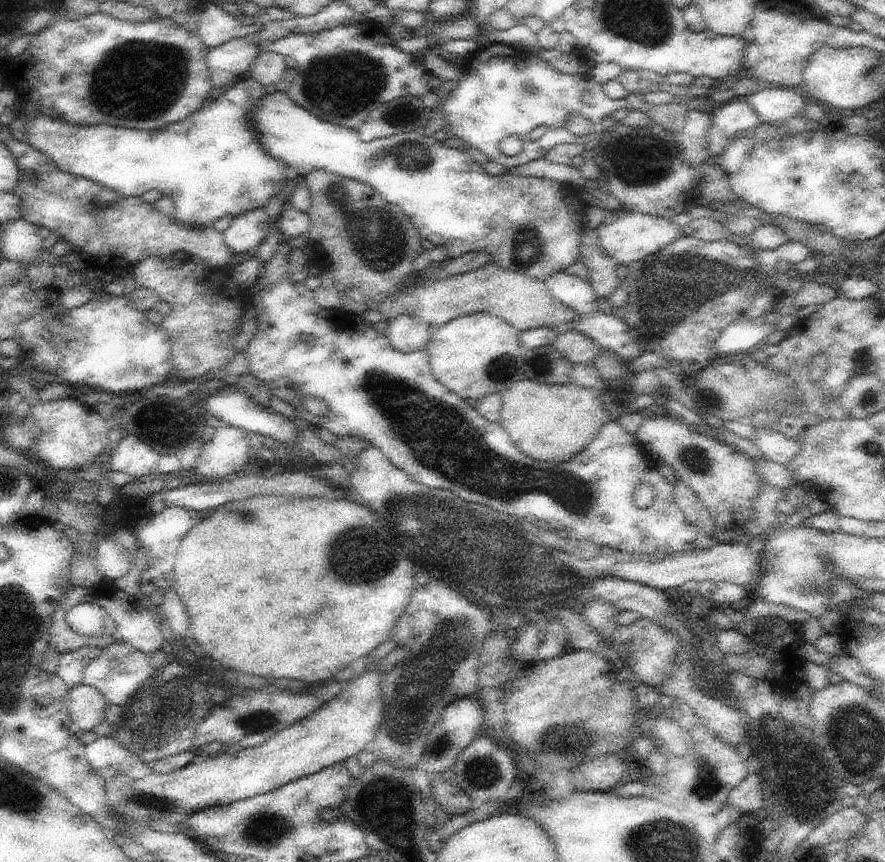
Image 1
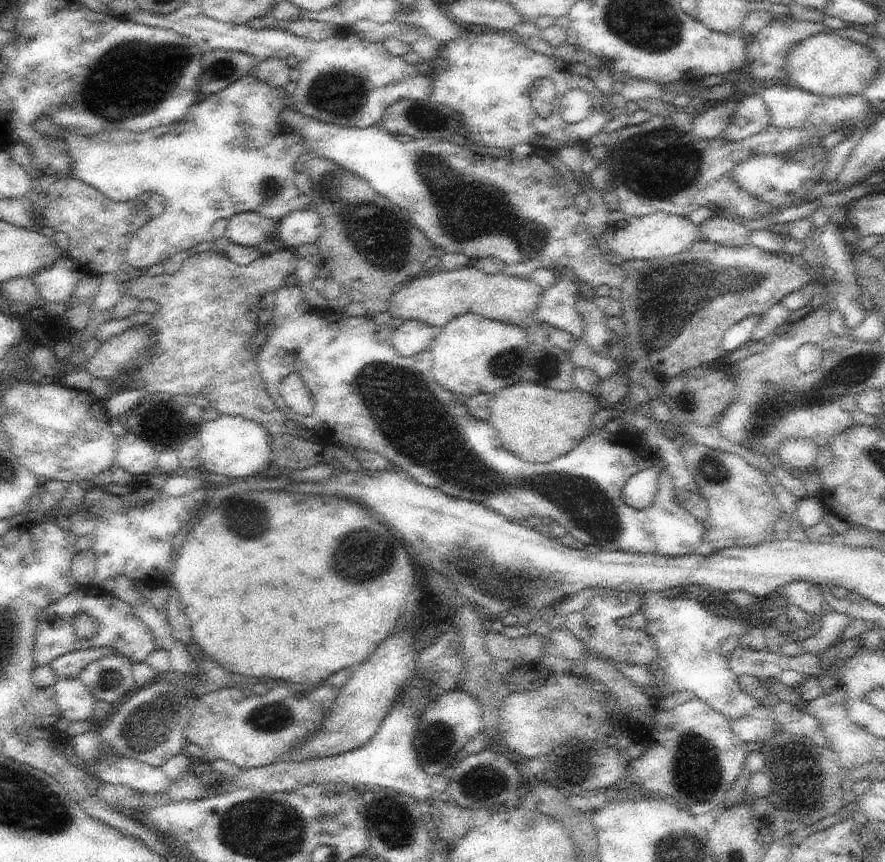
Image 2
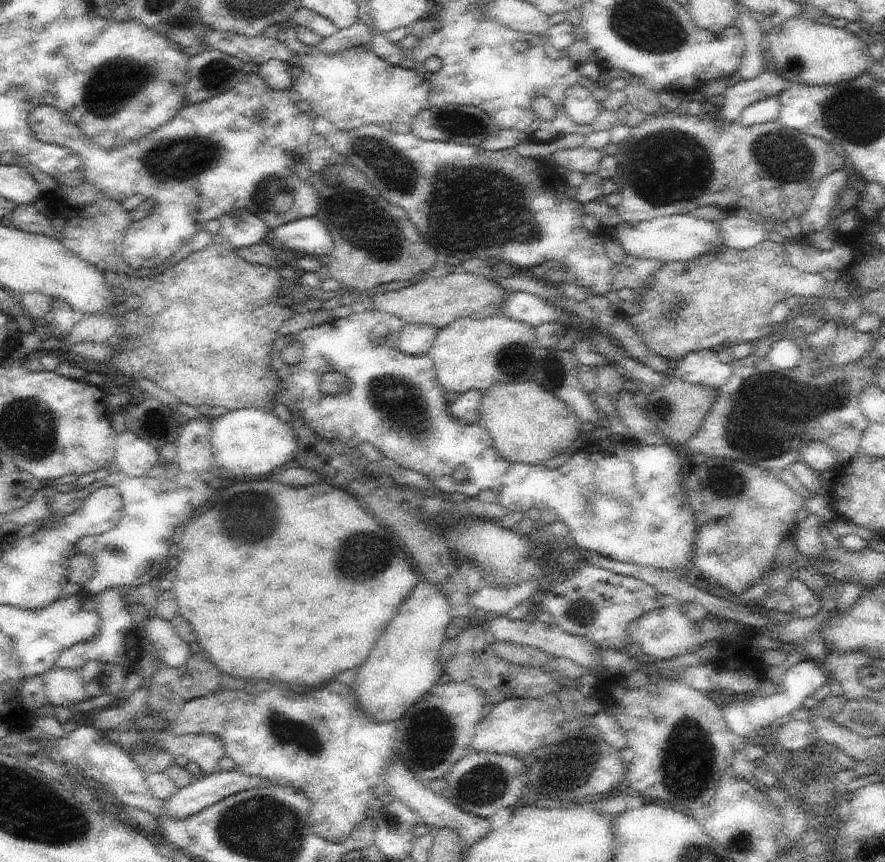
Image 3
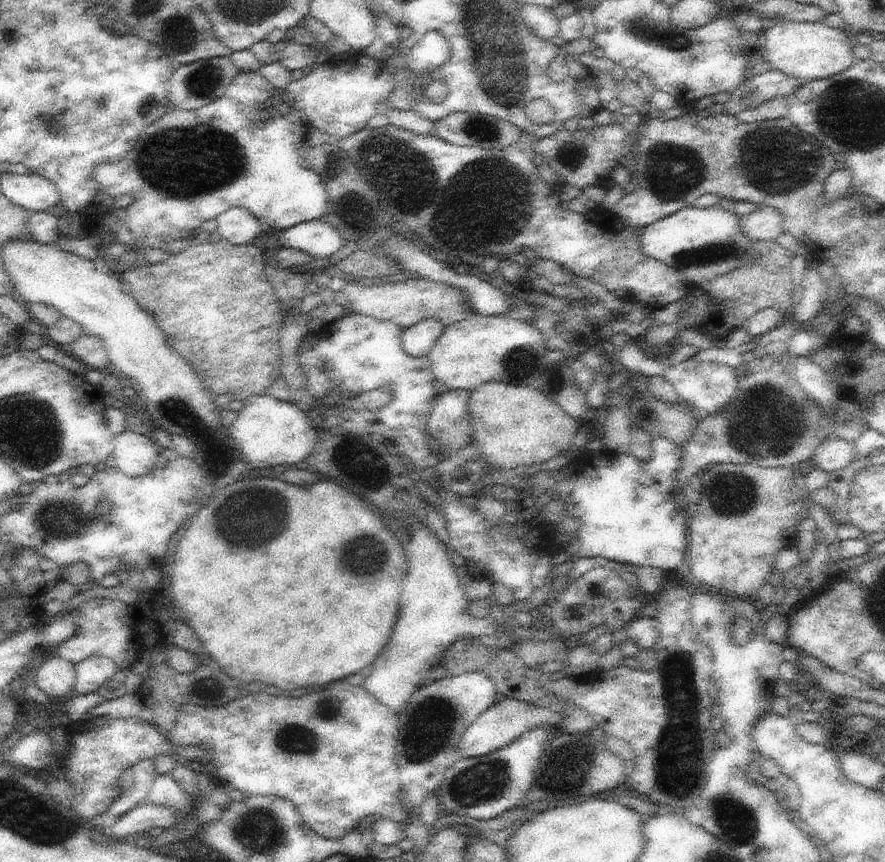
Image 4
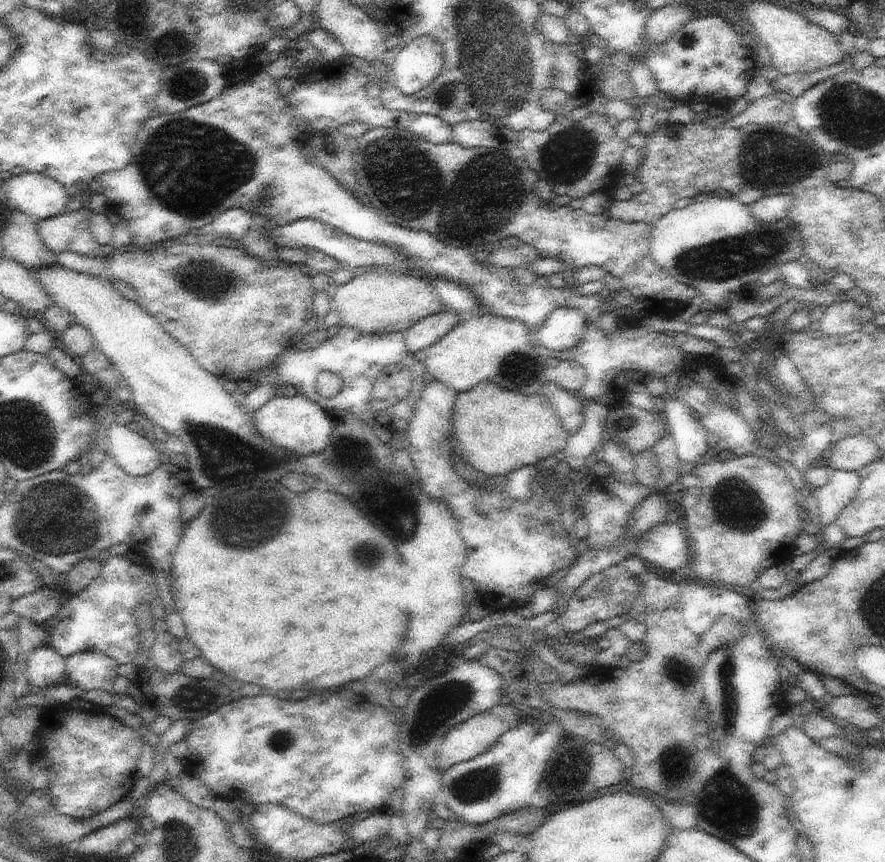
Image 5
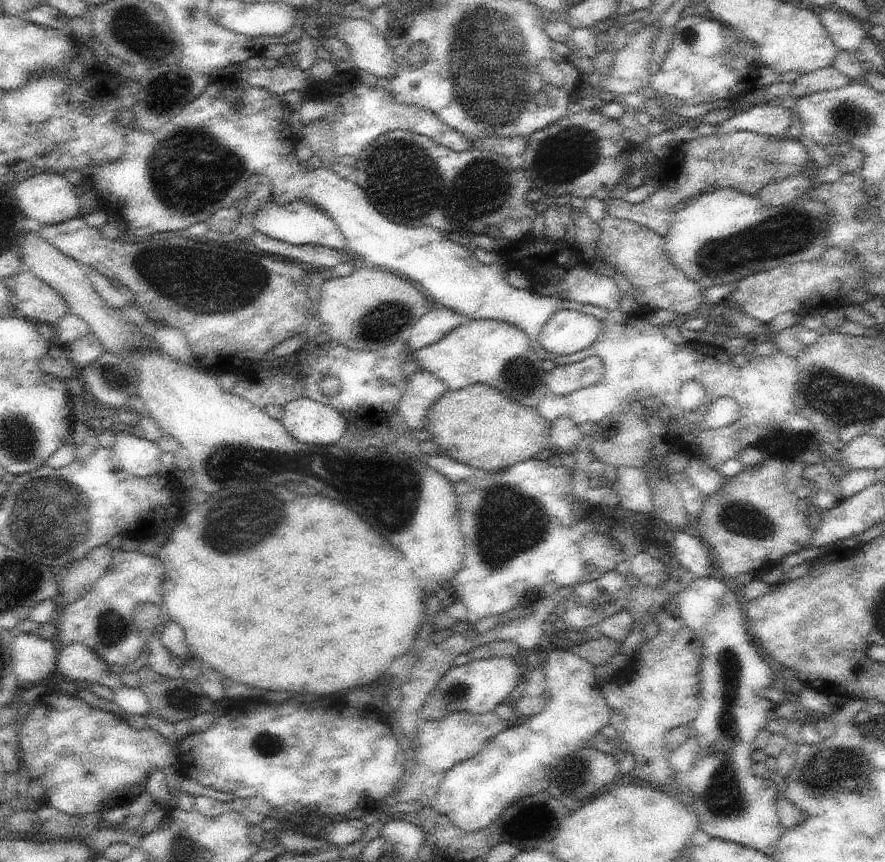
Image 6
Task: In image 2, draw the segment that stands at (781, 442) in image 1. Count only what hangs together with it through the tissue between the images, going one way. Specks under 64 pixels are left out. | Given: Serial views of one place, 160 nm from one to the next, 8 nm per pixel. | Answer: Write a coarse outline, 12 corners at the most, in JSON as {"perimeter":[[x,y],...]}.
{"perimeter":[[802,437],[786,439],[780,463],[802,470],[814,466],[819,448]]}

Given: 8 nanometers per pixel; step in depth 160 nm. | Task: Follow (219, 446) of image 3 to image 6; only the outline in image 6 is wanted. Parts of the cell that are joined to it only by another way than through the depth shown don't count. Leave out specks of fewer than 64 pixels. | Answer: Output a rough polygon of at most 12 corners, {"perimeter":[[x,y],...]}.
{"perimeter":[[306,396],[279,421],[296,440],[336,445],[341,412]]}

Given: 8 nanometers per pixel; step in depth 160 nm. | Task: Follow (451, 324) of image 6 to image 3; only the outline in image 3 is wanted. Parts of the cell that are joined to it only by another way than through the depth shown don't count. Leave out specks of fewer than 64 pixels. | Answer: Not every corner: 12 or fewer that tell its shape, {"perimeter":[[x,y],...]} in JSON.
{"perimeter":[[405,323],[398,335],[407,355],[425,355],[439,328]]}

